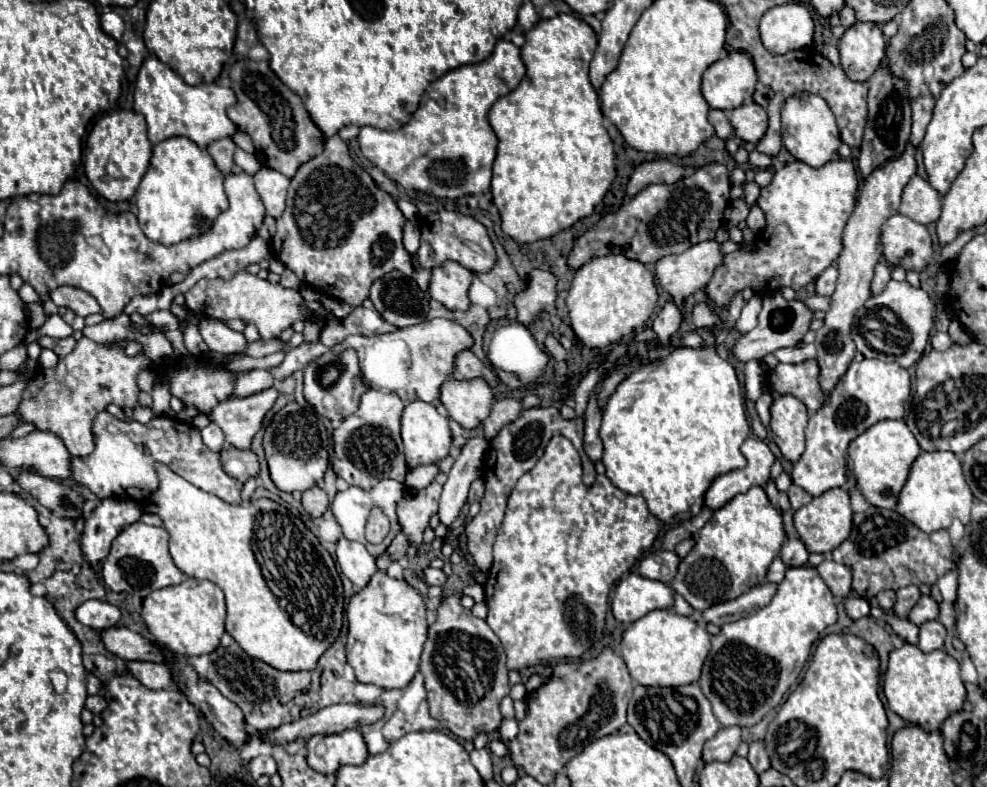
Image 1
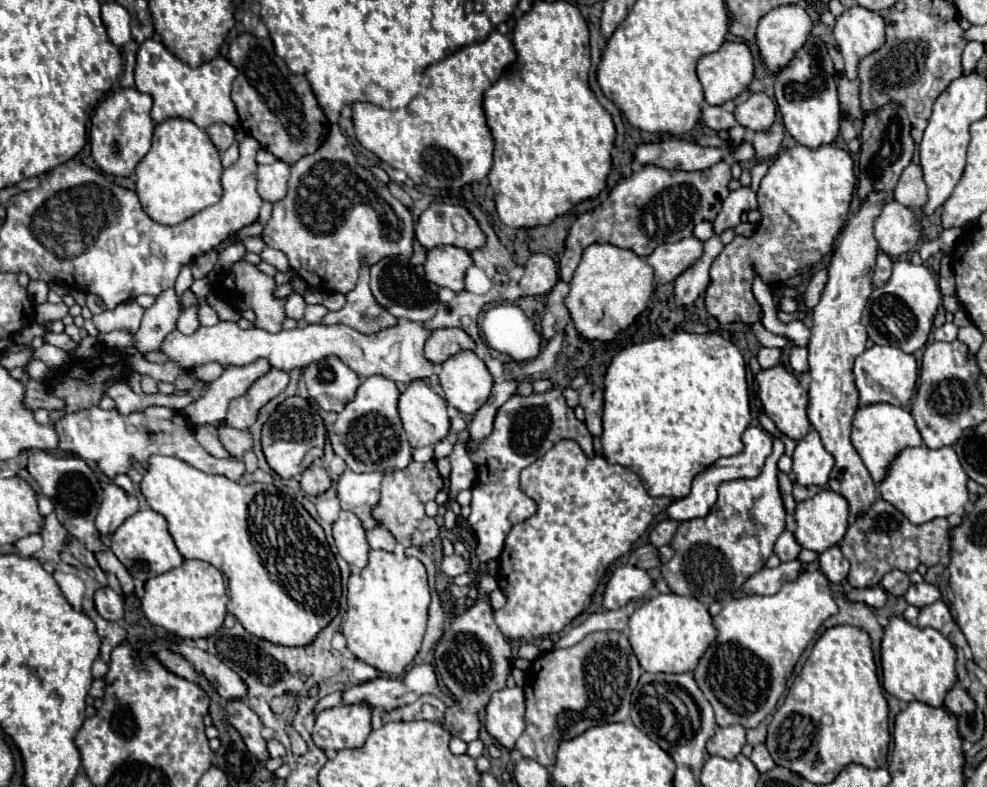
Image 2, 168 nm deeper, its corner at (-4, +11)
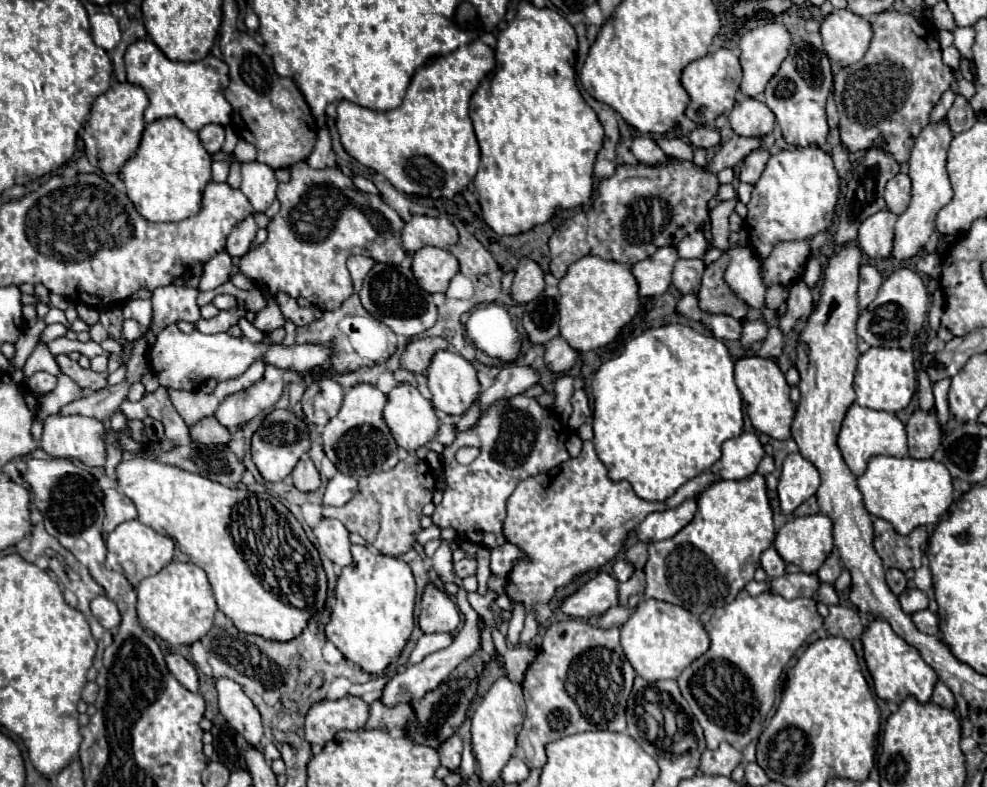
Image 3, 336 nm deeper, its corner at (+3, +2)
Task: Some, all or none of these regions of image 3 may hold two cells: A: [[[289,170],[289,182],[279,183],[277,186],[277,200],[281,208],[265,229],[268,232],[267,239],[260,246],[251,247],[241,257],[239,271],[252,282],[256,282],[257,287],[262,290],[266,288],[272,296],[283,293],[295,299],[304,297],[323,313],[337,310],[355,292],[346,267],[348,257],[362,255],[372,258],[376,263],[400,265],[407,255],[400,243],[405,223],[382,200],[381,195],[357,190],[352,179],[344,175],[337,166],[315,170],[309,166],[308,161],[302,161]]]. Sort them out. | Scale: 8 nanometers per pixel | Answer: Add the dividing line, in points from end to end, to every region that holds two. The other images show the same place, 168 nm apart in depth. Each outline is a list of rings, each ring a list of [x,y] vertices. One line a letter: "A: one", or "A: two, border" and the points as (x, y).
A: one

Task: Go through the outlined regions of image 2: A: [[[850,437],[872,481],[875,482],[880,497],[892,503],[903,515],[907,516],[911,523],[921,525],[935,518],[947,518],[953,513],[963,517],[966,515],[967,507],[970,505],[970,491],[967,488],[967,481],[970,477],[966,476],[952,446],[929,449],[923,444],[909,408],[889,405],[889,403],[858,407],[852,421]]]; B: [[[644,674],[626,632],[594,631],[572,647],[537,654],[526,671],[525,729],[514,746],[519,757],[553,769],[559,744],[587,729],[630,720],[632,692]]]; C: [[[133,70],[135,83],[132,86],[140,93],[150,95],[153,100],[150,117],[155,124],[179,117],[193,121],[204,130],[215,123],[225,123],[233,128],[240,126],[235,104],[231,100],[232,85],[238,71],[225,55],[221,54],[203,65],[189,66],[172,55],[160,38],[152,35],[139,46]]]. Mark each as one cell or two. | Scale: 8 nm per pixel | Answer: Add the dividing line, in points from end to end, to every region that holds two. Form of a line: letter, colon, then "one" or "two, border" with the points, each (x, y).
A: two, border (923, 445), (918, 444), (905, 448), (888, 465), (886, 475), (877, 487)
B: one
C: one

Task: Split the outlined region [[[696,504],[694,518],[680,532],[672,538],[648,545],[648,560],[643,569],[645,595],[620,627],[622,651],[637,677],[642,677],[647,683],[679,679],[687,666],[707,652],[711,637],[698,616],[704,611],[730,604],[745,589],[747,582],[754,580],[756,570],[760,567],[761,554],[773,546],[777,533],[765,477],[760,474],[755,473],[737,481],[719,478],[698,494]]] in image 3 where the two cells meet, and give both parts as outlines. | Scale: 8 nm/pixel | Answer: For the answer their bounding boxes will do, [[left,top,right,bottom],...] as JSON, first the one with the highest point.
[[643,474,776,616],[620,598,711,683]]

